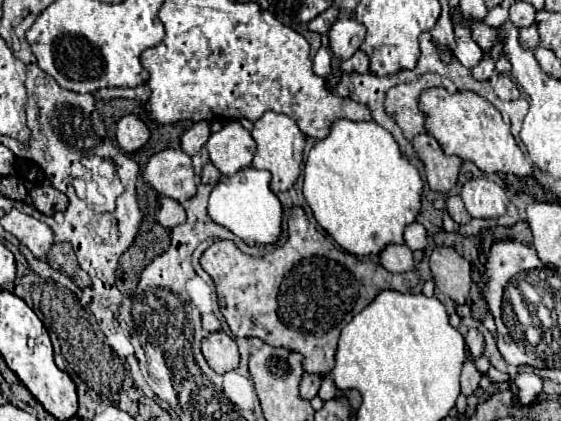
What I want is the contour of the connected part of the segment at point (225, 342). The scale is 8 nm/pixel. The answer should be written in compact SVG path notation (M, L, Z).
M215 331L209 333L203 339L203 355L209 363L209 367L215 373L227 373L237 369L239 365L239 351L237 351L237 343L233 337L229 337L225 331Z

